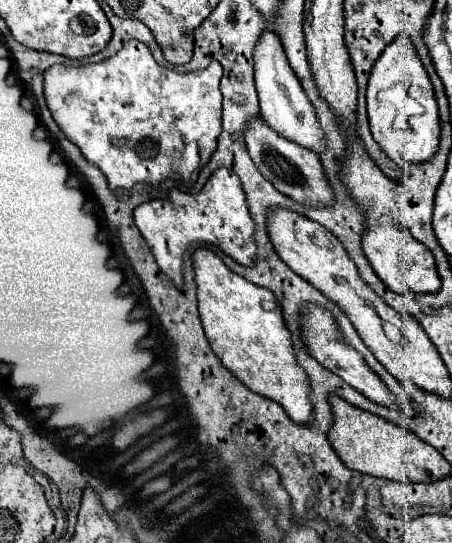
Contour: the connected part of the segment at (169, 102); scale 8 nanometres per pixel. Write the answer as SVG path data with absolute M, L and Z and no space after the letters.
M128 41L116 55L80 67L54 65L44 73L44 99L46 105L62 129L62 133L82 151L88 163L104 171L110 189L130 189L136 183L160 185L170 177L170 157L182 141L198 141L200 157L210 161L216 151L216 139L220 135L220 115L222 115L222 93L218 89L222 77L222 67L212 61L206 69L192 73L176 73L158 65L150 49L140 41Z

